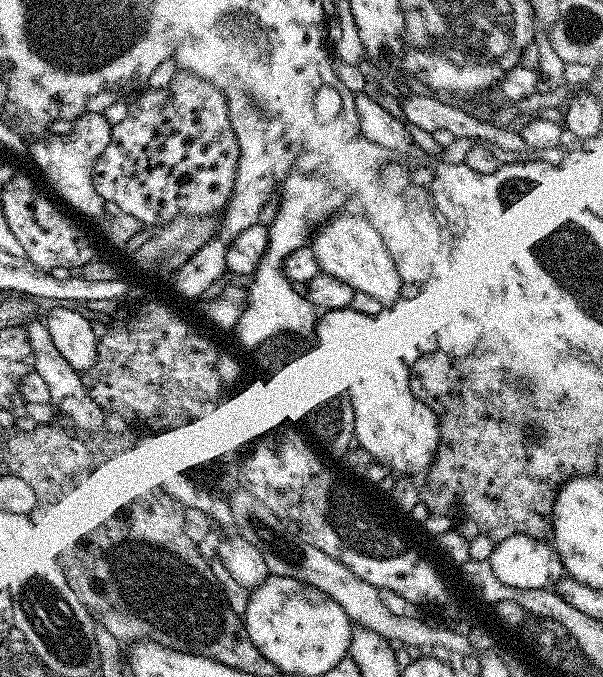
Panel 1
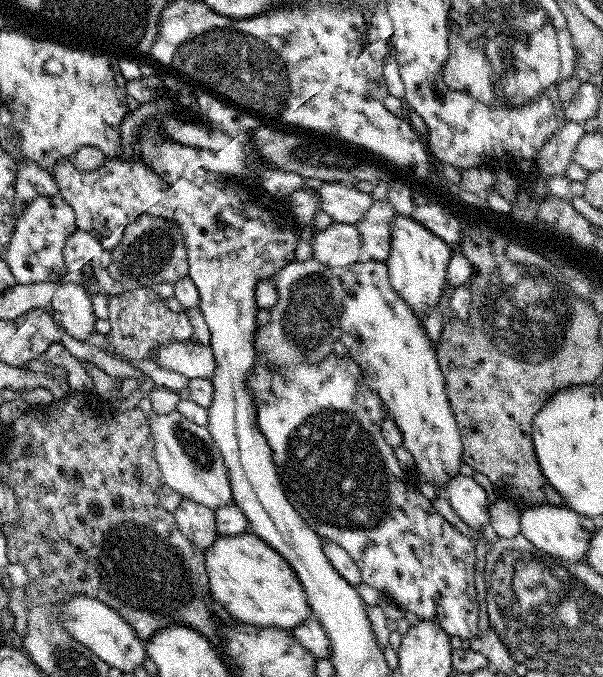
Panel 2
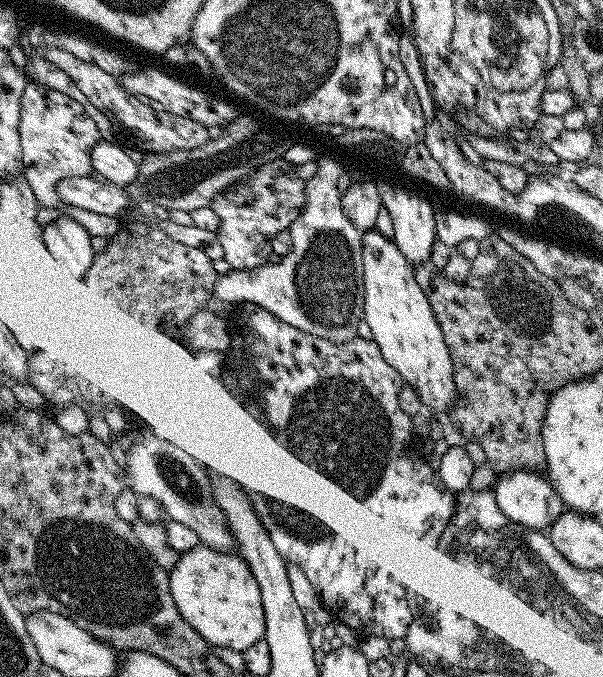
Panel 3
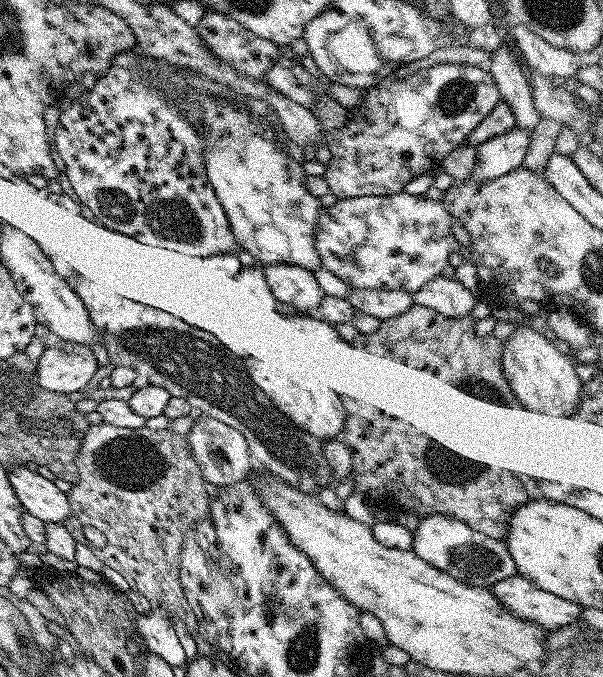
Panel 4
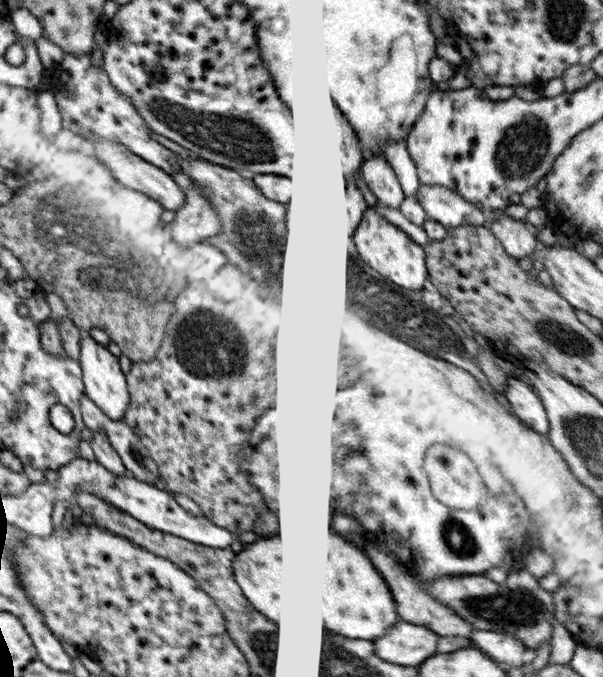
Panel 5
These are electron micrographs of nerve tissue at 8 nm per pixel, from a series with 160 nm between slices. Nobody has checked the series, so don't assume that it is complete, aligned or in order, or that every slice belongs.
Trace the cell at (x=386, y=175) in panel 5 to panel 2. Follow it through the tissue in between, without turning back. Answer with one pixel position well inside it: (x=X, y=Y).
(x=336, y=244)

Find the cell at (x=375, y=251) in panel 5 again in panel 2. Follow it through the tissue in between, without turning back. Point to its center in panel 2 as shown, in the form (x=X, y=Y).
(x=399, y=362)

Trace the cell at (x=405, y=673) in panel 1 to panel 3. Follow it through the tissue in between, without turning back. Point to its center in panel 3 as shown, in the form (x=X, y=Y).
(x=345, y=676)

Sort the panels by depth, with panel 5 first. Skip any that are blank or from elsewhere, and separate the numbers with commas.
5, 4, 1, 3, 2

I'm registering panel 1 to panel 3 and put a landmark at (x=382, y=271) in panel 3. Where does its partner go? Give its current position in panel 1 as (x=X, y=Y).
(x=374, y=378)

